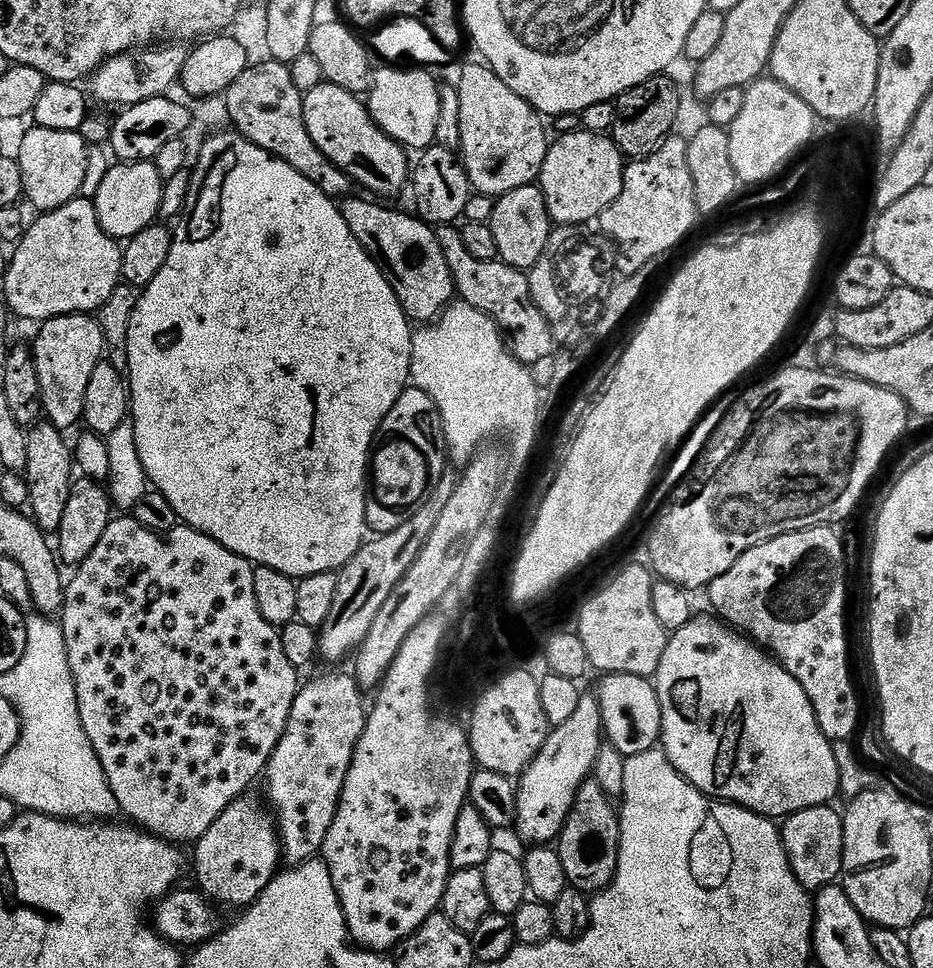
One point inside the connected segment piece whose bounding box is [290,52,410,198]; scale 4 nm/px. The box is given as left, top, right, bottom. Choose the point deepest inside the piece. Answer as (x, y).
(339, 121)

